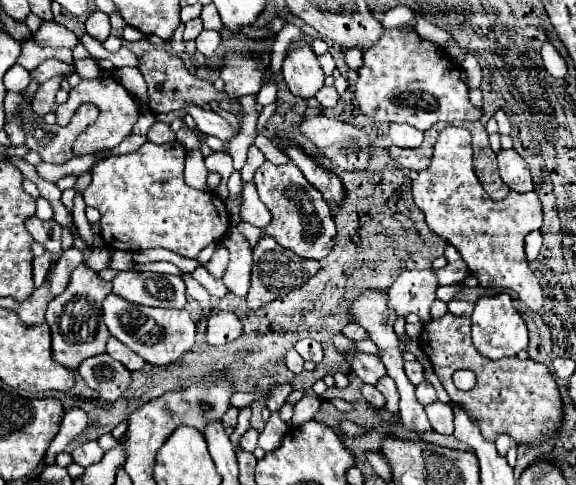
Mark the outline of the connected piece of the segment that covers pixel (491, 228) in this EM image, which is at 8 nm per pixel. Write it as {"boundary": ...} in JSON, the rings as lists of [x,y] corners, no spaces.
{"boundary":[[[447,126],[439,134],[434,146],[431,166],[415,176],[415,180],[411,182],[411,190],[417,208],[425,214],[427,226],[461,252],[463,260],[467,262],[471,274],[479,280],[479,284],[495,286],[495,288],[511,288],[513,292],[517,292],[519,300],[523,300],[531,310],[539,310],[543,306],[543,288],[535,278],[533,270],[529,268],[523,248],[525,236],[531,230],[539,230],[543,224],[541,200],[535,192],[527,192],[527,194],[509,192],[505,200],[499,202],[491,200],[473,172],[473,146],[471,146],[471,136],[465,128]]]}

